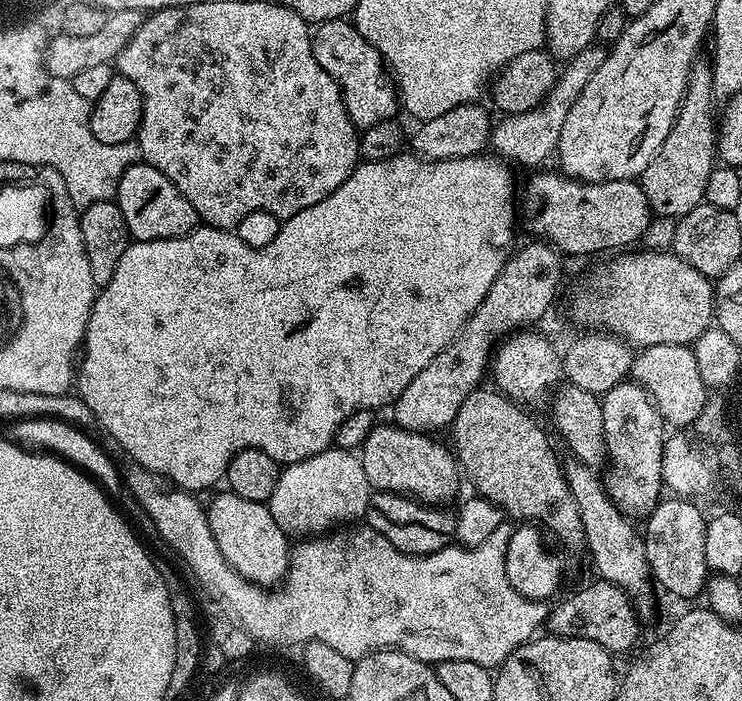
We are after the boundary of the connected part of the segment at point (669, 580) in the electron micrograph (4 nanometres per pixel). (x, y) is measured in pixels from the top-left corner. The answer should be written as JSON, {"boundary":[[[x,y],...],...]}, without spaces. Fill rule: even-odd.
{"boundary":[[[664,498],[648,513],[642,535],[651,579],[672,596],[692,600],[705,591],[710,575],[706,566],[706,526],[708,520],[688,498]]]}

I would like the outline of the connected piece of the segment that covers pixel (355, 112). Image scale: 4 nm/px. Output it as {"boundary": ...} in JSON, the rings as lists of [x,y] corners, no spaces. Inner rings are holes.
{"boundary":[[[341,18],[315,25],[312,32],[312,49],[314,58],[318,58],[318,66],[322,66],[322,70],[326,70],[326,74],[330,74],[338,82],[346,114],[350,114],[352,124],[357,130],[369,128],[383,120],[391,120],[397,115],[396,82],[378,50],[374,50],[374,46],[370,46],[370,42],[362,38],[355,23]]]}

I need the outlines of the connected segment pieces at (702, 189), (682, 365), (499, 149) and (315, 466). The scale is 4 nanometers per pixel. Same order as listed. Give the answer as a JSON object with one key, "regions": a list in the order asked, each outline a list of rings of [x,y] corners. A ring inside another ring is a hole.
{"regions":[[[[697,62],[692,65],[692,73],[688,75],[688,89],[684,91],[684,97],[680,103],[680,109],[676,115],[674,126],[670,126],[670,134],[666,134],[666,140],[650,158],[650,166],[638,178],[640,188],[646,194],[646,202],[652,207],[657,217],[679,218],[690,214],[694,206],[704,203],[706,194],[706,178],[710,178],[714,167],[714,157],[717,155],[716,134],[717,127],[714,125],[714,112],[712,116],[712,65],[708,62]]],[[[659,344],[635,353],[630,376],[635,383],[643,384],[656,403],[656,409],[662,414],[665,425],[676,430],[684,430],[695,425],[699,412],[710,395],[709,389],[698,374],[698,362],[687,344]]],[[[589,46],[582,49],[565,63],[568,64],[565,68],[563,65],[559,69],[554,86],[548,91],[539,108],[504,114],[493,123],[490,148],[499,159],[512,166],[521,164],[524,168],[532,168],[528,170],[536,170],[543,165],[540,163],[548,155],[551,157],[555,153],[558,138],[562,134],[562,125],[566,122],[566,114],[570,114],[570,106],[578,98],[578,94],[582,94],[586,82],[590,82],[594,70],[598,70],[598,66],[606,55],[603,47],[600,47],[601,49],[596,47],[600,46]]],[[[335,446],[326,451],[319,452],[313,458],[303,459],[285,465],[281,471],[274,493],[268,500],[267,505],[274,522],[282,528],[283,532],[292,538],[310,538],[321,535],[335,529],[336,527],[353,523],[358,517],[360,519],[367,513],[369,498],[372,489],[366,481],[365,471],[359,457],[349,449],[340,449]]]]}

